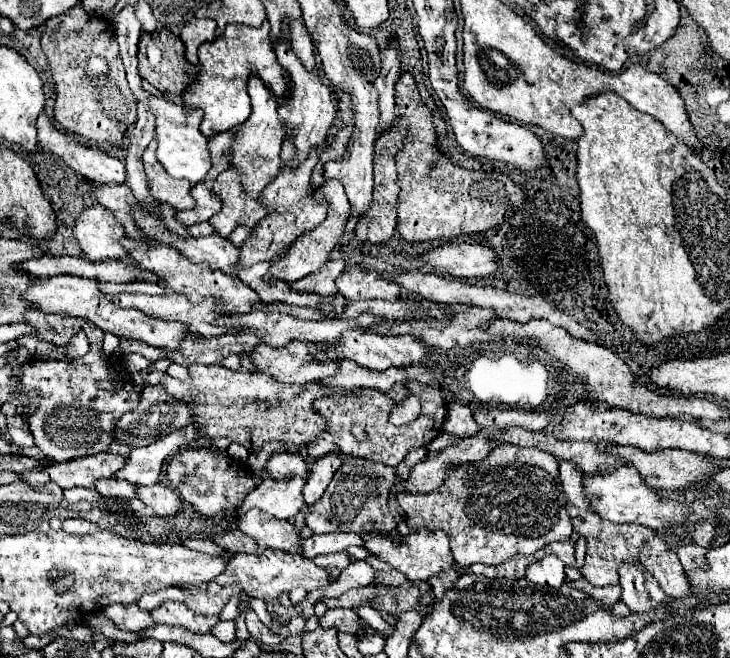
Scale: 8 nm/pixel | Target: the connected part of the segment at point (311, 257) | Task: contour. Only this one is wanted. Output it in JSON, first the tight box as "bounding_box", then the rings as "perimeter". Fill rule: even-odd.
{"bounding_box":[267,180,349,282],"perimeter":[[[325,180],[325,184],[317,190],[317,198],[327,198],[329,200],[329,210],[327,210],[327,218],[315,228],[309,230],[305,234],[301,234],[301,238],[297,238],[297,242],[293,242],[293,246],[289,246],[289,254],[283,260],[273,260],[271,268],[267,272],[269,278],[275,280],[285,280],[285,282],[295,282],[299,278],[305,278],[307,274],[317,272],[327,260],[331,250],[335,248],[339,236],[345,232],[345,224],[349,222],[349,202],[343,190],[343,184],[339,180]]]}

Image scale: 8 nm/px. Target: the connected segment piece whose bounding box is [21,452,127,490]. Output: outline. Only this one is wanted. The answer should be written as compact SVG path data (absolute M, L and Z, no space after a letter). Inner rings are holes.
M103 452L103 454L95 454L95 456L75 458L73 462L63 462L63 464L53 462L41 470L23 472L21 476L33 488L43 488L47 482L55 482L61 488L81 486L81 488L95 490L97 480L111 478L125 464L127 464L125 456Z

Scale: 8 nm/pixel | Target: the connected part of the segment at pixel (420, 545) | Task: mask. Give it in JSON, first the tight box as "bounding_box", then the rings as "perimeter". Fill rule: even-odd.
{"bounding_box":[365,530,465,582],"perimeter":[[[417,530],[411,532],[407,538],[403,538],[401,546],[393,546],[391,538],[381,538],[379,534],[369,534],[369,538],[365,538],[365,548],[371,550],[375,556],[379,556],[381,560],[389,562],[393,568],[397,568],[399,572],[403,572],[411,582],[415,580],[429,580],[431,576],[437,576],[443,570],[455,570],[459,576],[465,574],[465,568],[457,564],[457,560],[453,558],[451,546],[449,546],[449,536],[441,530],[429,532],[429,530]]]}

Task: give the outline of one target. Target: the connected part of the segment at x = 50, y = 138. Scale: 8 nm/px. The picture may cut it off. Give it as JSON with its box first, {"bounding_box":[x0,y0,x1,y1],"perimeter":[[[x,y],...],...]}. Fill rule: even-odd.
{"bounding_box":[39,112,125,184],"perimeter":[[[41,112],[39,118],[39,144],[49,148],[53,154],[61,156],[75,172],[91,182],[99,184],[125,184],[125,164],[105,152],[83,148],[69,136],[57,132],[53,122]]]}

